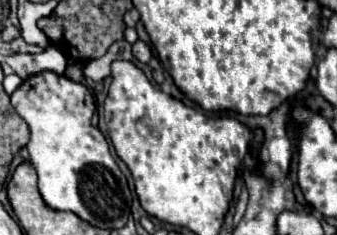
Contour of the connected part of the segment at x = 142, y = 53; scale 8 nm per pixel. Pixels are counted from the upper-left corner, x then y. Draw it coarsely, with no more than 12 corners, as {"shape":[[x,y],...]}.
{"shape":[[143,41],[133,43],[133,57],[149,63],[151,49]]}

